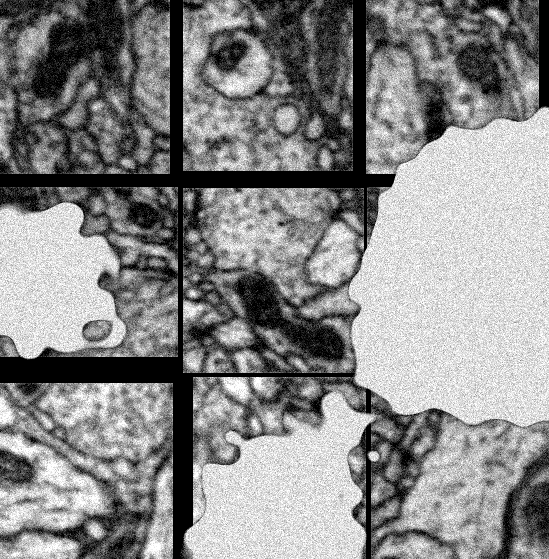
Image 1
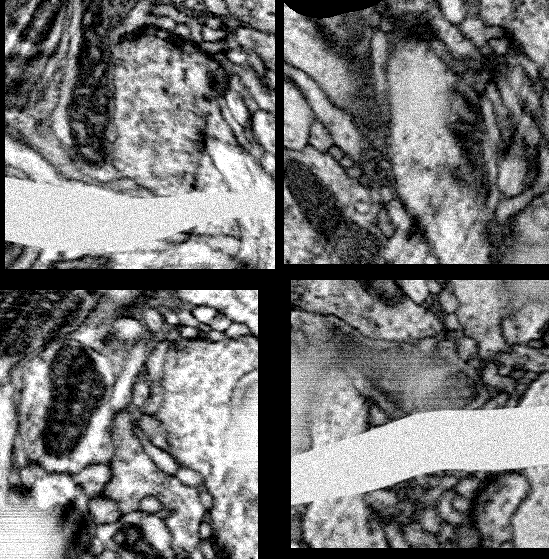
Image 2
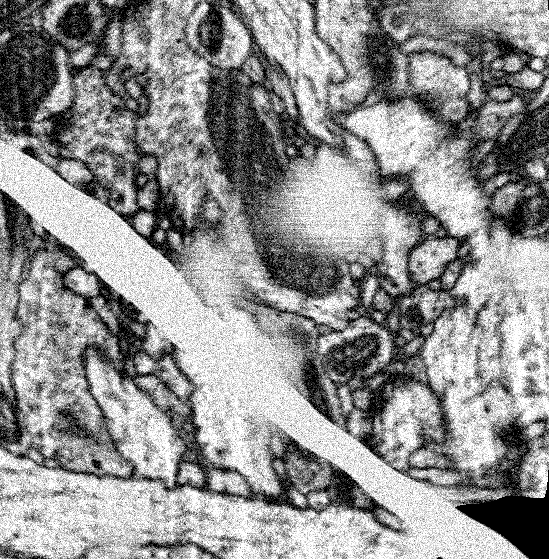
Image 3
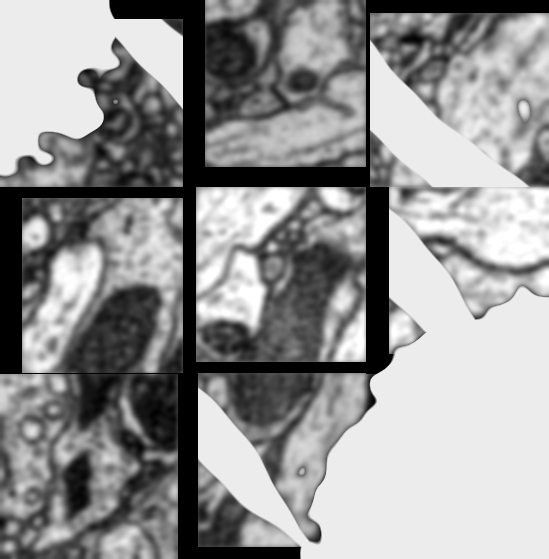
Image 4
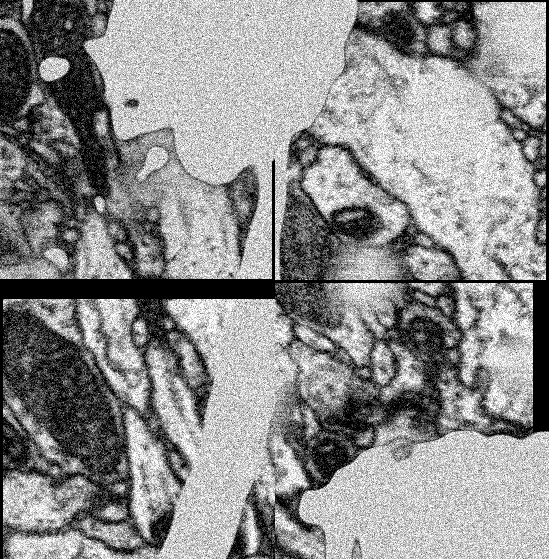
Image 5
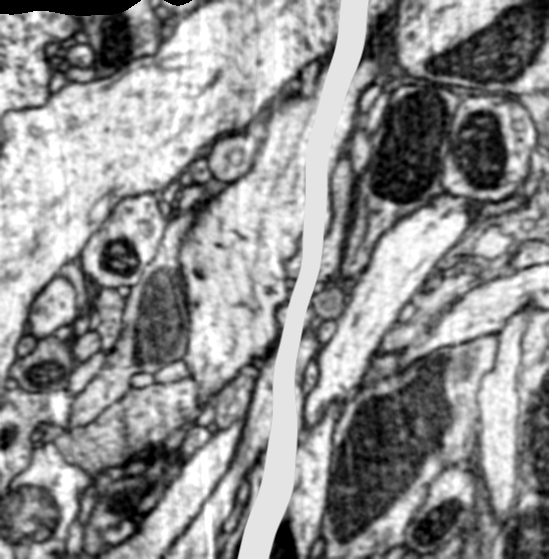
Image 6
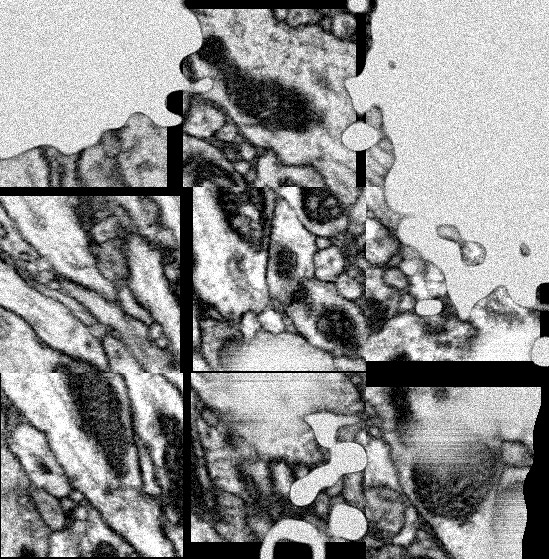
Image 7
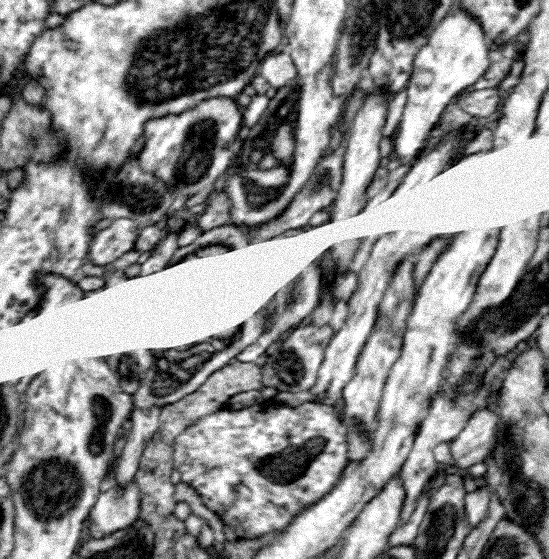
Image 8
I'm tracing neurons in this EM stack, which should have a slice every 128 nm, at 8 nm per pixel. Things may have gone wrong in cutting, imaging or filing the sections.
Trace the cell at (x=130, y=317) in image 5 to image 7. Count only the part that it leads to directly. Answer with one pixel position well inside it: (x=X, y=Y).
(x=11, y=180)

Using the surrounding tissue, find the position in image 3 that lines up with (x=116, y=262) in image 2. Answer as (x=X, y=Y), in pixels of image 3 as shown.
(x=17, y=480)

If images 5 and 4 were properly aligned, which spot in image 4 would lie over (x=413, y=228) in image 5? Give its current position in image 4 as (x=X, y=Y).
(x=536, y=161)

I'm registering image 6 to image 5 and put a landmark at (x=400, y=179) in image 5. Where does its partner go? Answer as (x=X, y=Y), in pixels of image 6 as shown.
(x=88, y=212)

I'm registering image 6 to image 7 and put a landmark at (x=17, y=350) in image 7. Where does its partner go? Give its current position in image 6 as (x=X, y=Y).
(x=446, y=394)

